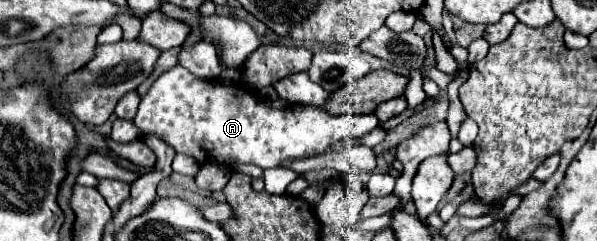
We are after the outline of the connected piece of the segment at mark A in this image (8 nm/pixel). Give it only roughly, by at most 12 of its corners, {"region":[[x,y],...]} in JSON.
{"region":[[174,66],[134,126],[198,164],[282,168],[376,114],[272,108]]}

